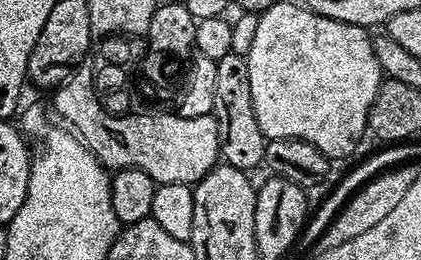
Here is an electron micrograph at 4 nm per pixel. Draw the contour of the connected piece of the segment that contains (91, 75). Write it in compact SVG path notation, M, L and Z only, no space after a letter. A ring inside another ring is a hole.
M107 35L96 40L71 76L54 90L55 109L108 170L140 169L161 185L185 183L194 186L220 164L217 119L214 115L185 119L175 111L138 113L127 105L119 105L115 97L127 97L131 93L127 86L130 43L123 35Z

